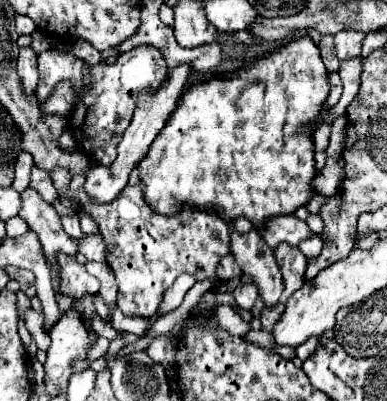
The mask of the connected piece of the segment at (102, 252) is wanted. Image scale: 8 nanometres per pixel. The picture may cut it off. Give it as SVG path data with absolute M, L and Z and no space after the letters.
M86 235L78 243L78 247L80 247L80 253L88 261L100 261L100 263L106 261L106 245L102 243L102 237L100 235Z

